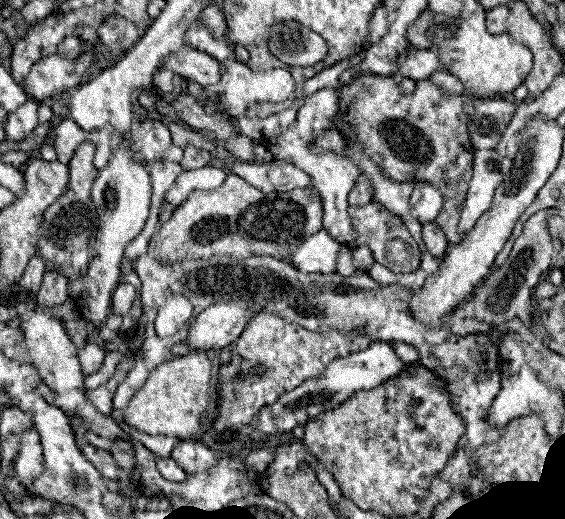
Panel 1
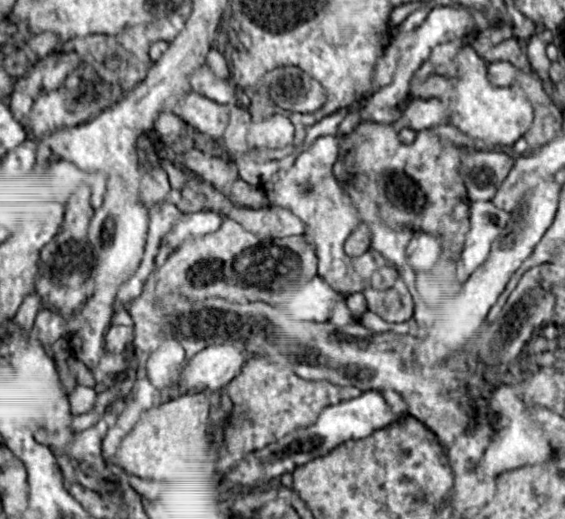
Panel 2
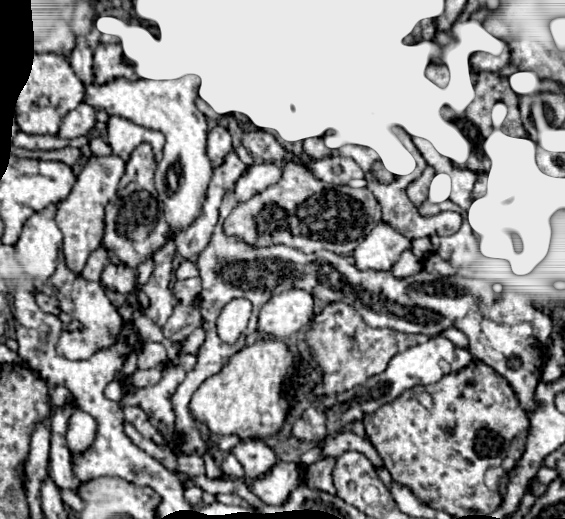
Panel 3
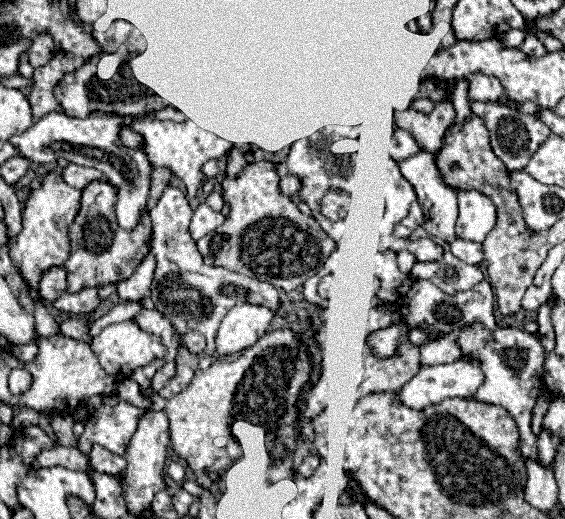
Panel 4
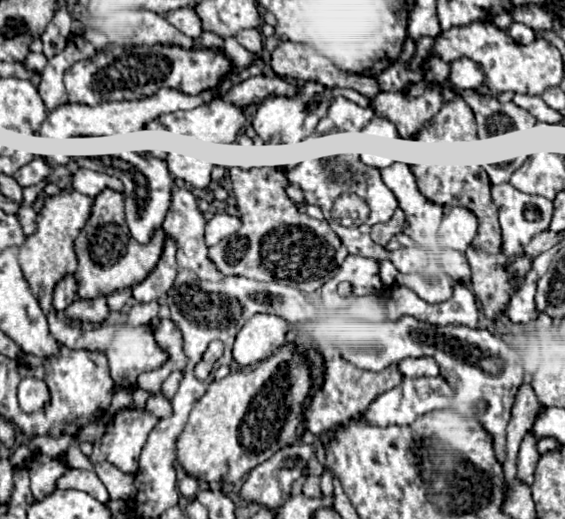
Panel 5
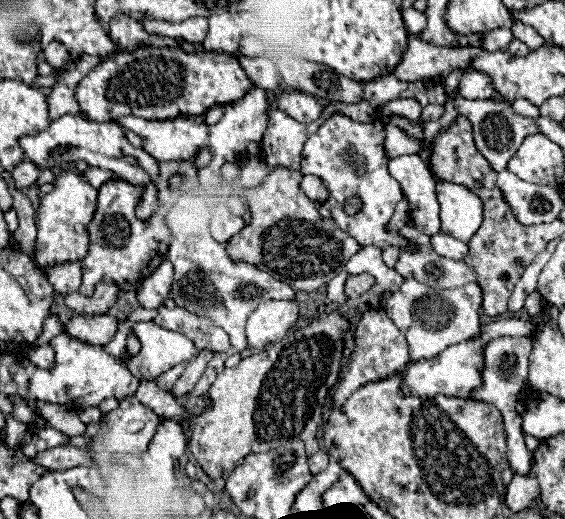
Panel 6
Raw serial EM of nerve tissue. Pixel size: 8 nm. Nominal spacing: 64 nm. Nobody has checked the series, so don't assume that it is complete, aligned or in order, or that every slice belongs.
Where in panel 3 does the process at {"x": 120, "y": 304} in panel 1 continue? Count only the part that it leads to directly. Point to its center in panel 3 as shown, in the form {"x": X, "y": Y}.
{"x": 189, "y": 290}

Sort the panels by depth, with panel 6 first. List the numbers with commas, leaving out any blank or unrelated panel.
6, 4, 5, 3, 2, 1

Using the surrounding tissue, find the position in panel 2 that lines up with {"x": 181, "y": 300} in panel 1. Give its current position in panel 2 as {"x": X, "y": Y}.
{"x": 173, "y": 343}

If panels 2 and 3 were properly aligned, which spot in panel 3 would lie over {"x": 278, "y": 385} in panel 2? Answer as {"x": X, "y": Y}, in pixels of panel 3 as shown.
{"x": 345, "y": 333}

